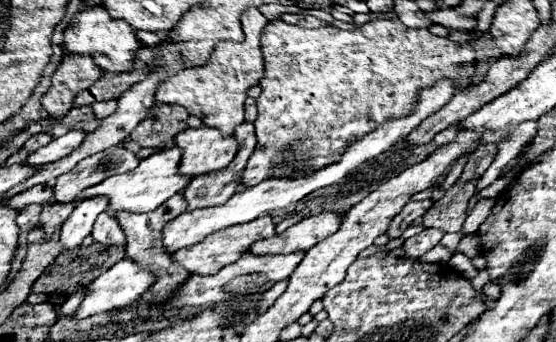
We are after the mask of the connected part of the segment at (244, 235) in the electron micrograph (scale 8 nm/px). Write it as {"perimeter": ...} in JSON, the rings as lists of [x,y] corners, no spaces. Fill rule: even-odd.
{"perimeter":[[[265,213],[261,217],[257,217],[255,221],[243,223],[243,225],[233,225],[231,229],[223,229],[219,233],[213,233],[211,237],[205,237],[201,243],[179,249],[173,255],[173,261],[177,261],[181,267],[185,267],[189,273],[197,273],[197,275],[213,275],[217,273],[223,265],[229,265],[233,261],[237,261],[239,257],[243,257],[251,243],[265,239],[265,237],[273,237],[275,235],[275,223],[271,221],[271,213]]]}

